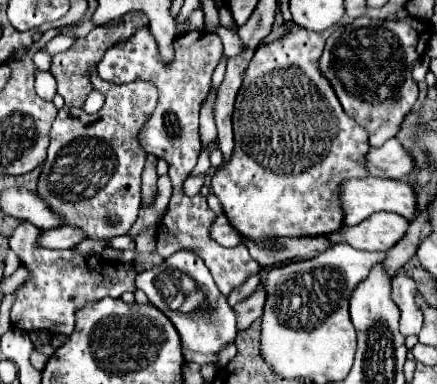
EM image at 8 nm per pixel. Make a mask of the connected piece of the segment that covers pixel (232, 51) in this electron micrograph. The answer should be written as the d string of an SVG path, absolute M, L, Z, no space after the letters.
M217 26L217 28L213 28L213 34L217 34L221 38L223 48L225 48L225 56L233 58L233 56L237 56L241 52L241 42L239 42L239 36L235 32L231 32L231 30L223 28L223 26Z

